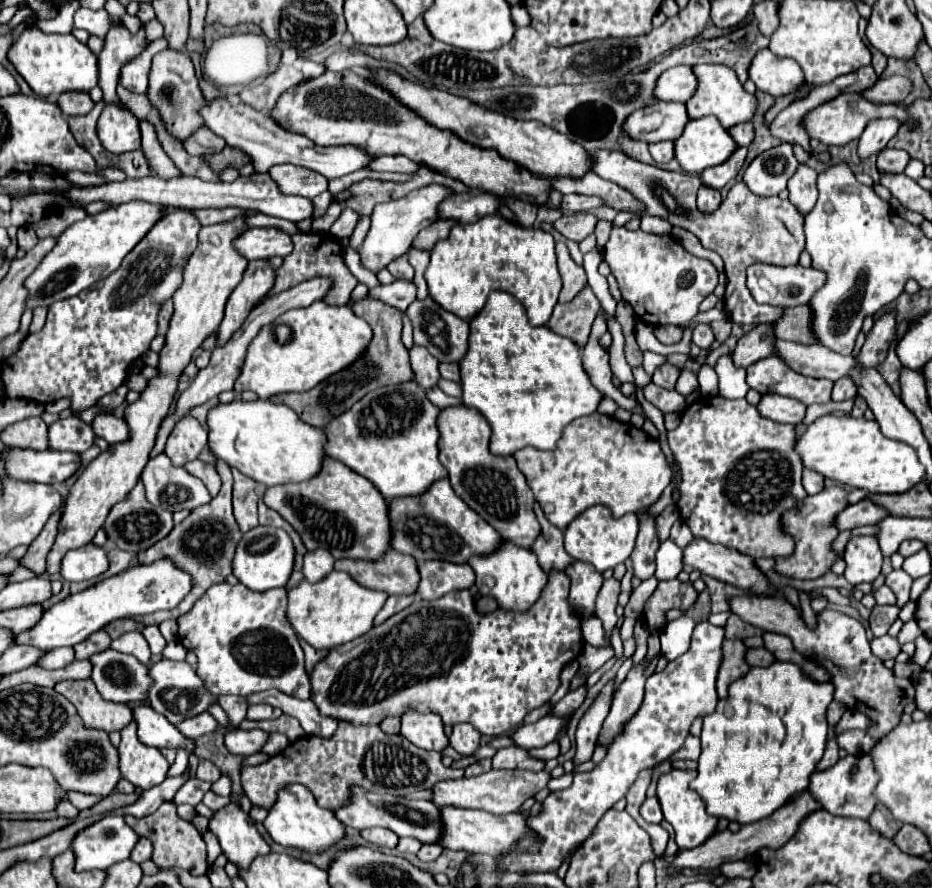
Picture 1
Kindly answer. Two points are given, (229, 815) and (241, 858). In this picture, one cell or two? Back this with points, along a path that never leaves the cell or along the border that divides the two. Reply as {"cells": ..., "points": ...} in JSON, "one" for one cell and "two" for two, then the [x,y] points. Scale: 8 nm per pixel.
{"cells":"one","points":[[240,840]]}

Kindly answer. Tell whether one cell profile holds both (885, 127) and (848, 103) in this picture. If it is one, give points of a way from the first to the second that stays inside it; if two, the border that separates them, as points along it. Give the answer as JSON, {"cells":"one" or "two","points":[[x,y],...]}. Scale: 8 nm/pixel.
{"cells":"two","points":[[859,139],[866,124],[874,118],[893,116],[898,118],[901,125]]}

